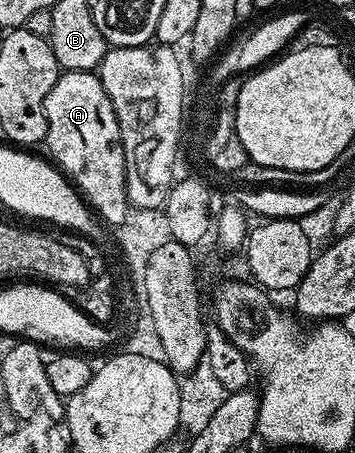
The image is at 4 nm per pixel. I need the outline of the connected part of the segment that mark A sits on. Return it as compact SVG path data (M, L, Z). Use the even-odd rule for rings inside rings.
M63 72L45 100L47 137L45 147L54 165L74 185L80 195L112 227L128 218L129 203L125 184L125 152L113 104L95 72Z

